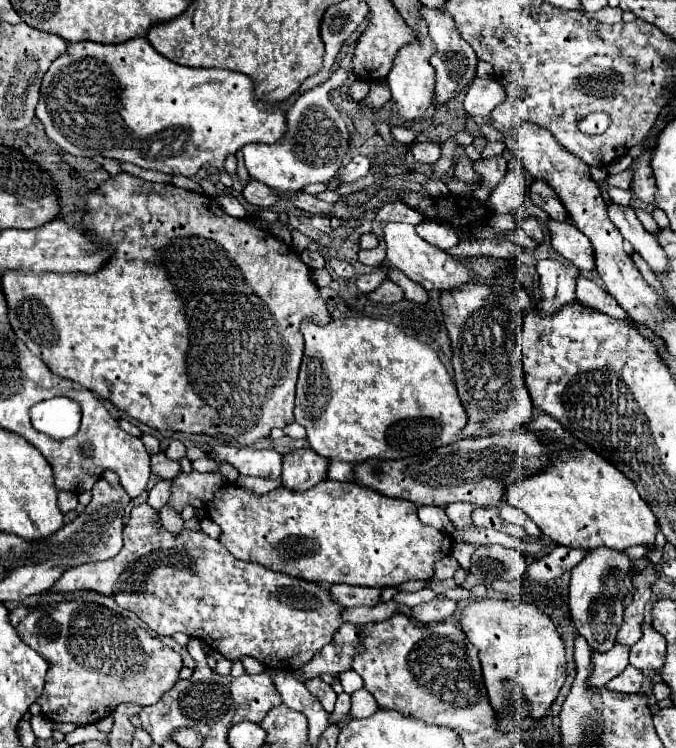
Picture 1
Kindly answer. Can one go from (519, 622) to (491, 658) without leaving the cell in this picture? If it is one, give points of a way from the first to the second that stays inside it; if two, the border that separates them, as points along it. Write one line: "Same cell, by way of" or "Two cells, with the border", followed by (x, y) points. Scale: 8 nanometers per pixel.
Same cell, by way of (510, 644)

